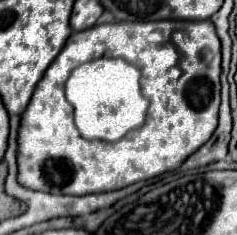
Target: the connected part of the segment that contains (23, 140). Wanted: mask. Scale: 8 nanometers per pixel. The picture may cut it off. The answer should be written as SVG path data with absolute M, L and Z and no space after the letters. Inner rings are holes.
M116 21L116 23L104 23L104 25L96 25L96 27L90 27L86 31L78 31L78 33L72 33L64 45L64 49L60 51L60 55L52 61L52 65L48 67L48 71L44 73L42 81L36 85L36 91L22 115L22 121L20 121L20 133L18 133L18 179L20 183L24 183L24 187L28 189L36 189L36 191L44 191L44 193L56 193L56 195L88 195L88 193L102 193L102 191L114 191L114 189L122 189L122 187L128 187L132 183L138 183L138 181L144 181L144 179L152 179L160 173L166 173L166 171L172 171L172 169L178 169L186 157L190 157L194 151L198 151L210 137L212 137L212 131L216 129L216 123L218 123L218 105L220 105L220 39L216 35L216 29L212 27L212 21L130 21L130 23L122 23L122 21ZM98 57L120 57L120 59L126 59L128 63L136 65L142 73L142 93L150 99L150 107L148 107L148 115L146 115L146 121L140 129L136 131L130 131L126 137L122 137L120 141L116 143L108 143L108 141L90 141L90 139L84 139L78 129L76 129L76 121L74 121L74 115L72 115L72 105L66 101L66 81L70 77L70 73L86 63L86 61L94 61Z

